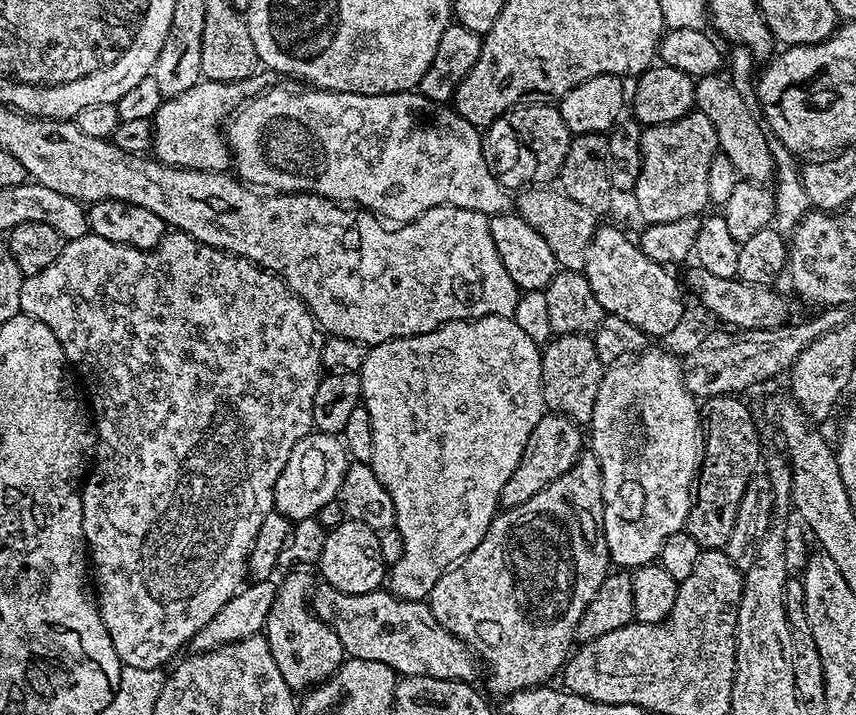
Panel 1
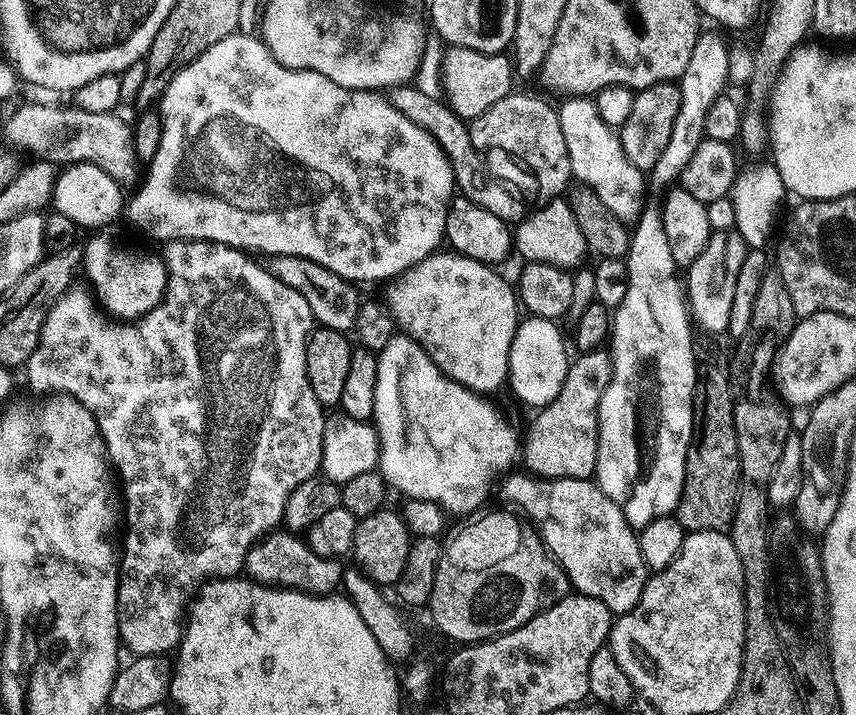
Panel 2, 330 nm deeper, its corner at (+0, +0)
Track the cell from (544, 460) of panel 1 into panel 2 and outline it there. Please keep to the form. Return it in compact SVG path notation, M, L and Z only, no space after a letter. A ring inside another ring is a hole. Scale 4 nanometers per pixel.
M607 351L585 352L577 355L569 363L568 373L562 382L562 390L558 390L558 398L546 407L539 409L528 428L528 437L522 440L522 464L533 477L545 482L574 478L587 480L596 471L596 451L598 450L598 422L600 421L600 399L612 377L612 361Z

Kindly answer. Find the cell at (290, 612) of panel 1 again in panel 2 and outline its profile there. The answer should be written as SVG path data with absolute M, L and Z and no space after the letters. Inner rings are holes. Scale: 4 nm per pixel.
M276 530L265 535L248 552L246 561L246 570L252 575L255 583L271 586L276 590L307 592L314 596L335 593L341 587L342 567L340 566L342 566L340 560L327 560L314 554L299 535L287 530Z

